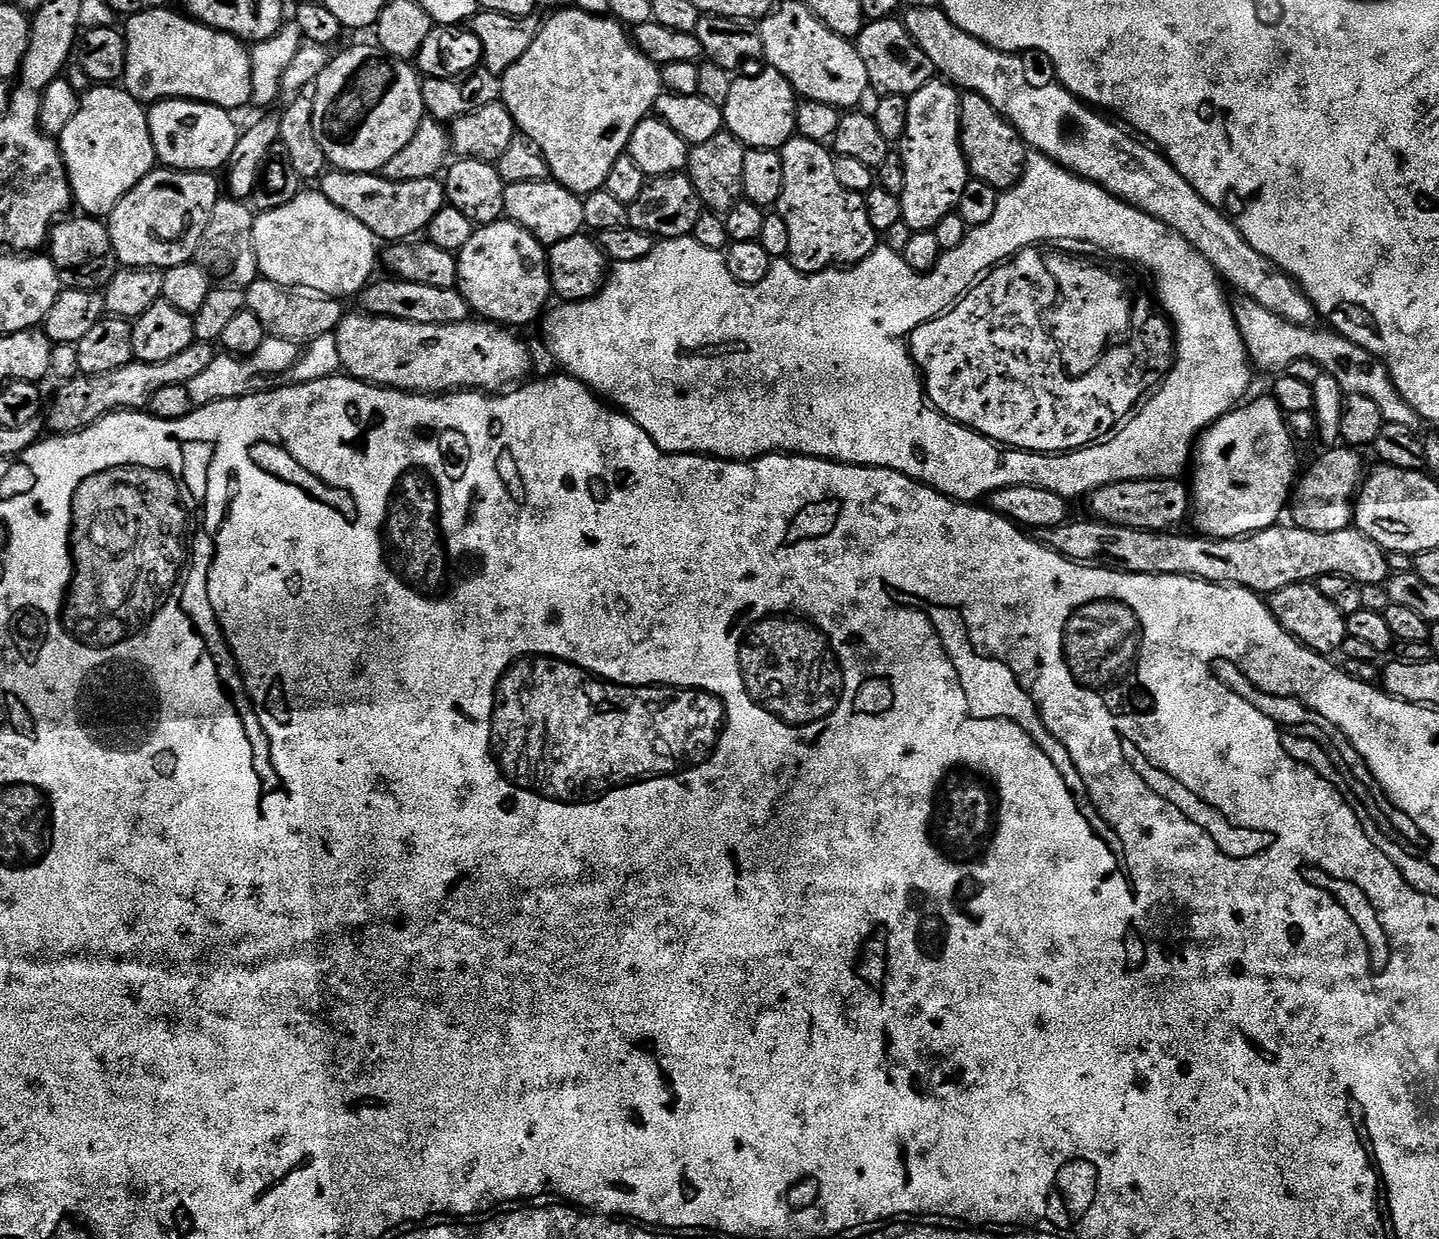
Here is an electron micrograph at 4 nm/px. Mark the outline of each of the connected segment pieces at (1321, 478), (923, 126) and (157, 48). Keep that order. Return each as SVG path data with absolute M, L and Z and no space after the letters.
M1332 446L1313 462L1308 473L1301 475L1290 497L1291 523L1302 530L1318 534L1337 532L1349 527L1354 520L1354 501L1358 485L1366 475L1364 460L1359 451L1347 446Z
M933 78L922 90L908 97L908 118L898 154L904 163L906 186L899 196L902 220L914 232L931 232L942 218L956 212L970 173L960 145L961 89L943 78Z
M171 7L129 15L126 22L128 57L123 87L135 100L196 100L219 108L237 110L252 99L249 49L229 32L207 28L187 14L179 16Z

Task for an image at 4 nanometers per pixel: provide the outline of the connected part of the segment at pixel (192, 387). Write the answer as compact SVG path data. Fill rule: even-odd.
M335 335L314 338L309 344L296 344L277 336L268 336L252 356L218 354L194 382L188 384L190 398L196 408L204 408L219 400L237 400L254 392L271 392L273 388L289 388L306 382L318 382L341 371L338 342Z

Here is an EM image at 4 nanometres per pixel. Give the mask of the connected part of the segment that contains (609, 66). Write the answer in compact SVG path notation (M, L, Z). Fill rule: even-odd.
M575 6L553 11L549 16L552 17L541 26L540 32L538 28L538 31L533 35L530 50L526 50L526 54L522 54L522 58L518 58L515 66L504 72L502 77L502 103L510 110L517 129L523 135L529 136L537 144L538 150L542 150L542 154L548 162L551 179L583 198L607 185L610 170L613 169L614 162L618 162L618 158L627 153L630 138L634 134L634 130L638 130L638 122L649 119L653 115L656 100L662 94L660 68L650 58L646 58L646 54L642 54L642 50L637 48L635 39L630 35L629 29L615 18L591 16L581 12Z

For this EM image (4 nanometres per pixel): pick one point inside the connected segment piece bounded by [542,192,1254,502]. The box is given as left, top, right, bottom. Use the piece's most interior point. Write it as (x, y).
(817, 364)

